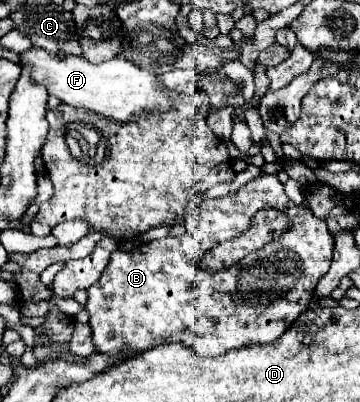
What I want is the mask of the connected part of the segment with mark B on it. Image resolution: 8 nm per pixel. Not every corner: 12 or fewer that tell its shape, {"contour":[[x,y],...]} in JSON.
{"contour":[[267,176],[201,202],[193,234],[115,250],[87,290],[97,352],[197,356],[277,340],[307,310],[333,236],[293,230],[223,272]]}

